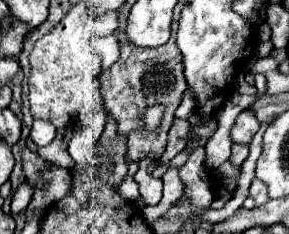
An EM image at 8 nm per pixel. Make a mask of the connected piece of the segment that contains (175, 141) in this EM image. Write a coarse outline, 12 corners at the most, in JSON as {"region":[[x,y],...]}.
{"region":[[174,119],[162,161],[170,161],[186,147],[190,123]]}

